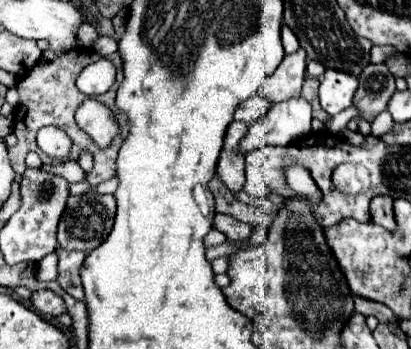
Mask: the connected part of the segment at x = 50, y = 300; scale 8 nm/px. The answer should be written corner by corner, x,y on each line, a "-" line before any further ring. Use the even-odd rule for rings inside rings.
48,289
32,293
30,301
40,313
46,313
46,315
52,315
52,317
58,317
58,315
66,313
66,303
60,297
56,297
56,293
52,293

